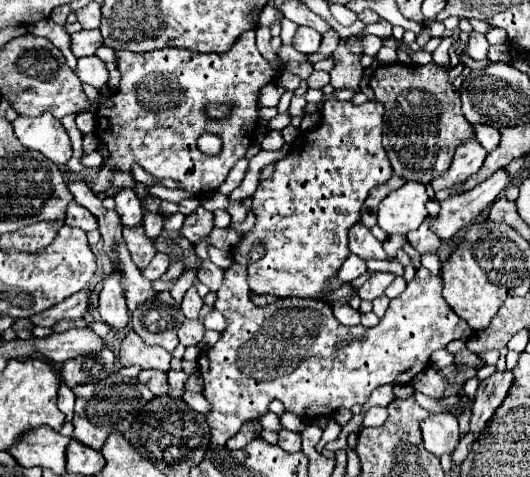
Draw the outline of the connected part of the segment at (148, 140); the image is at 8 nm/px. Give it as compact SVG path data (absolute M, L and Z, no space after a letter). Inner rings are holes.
M247 30L245 34L241 34L241 38L237 38L231 50L223 54L217 54L217 52L197 54L191 50L177 50L177 48L153 50L153 52L143 52L143 54L117 50L117 54L119 54L117 66L121 72L119 92L111 98L113 100L111 108L97 110L97 136L107 144L111 152L111 160L101 166L93 192L105 192L110 187L111 168L131 172L135 162L157 180L161 178L179 180L183 190L189 190L197 196L205 196L217 190L221 182L227 178L229 170L235 166L235 162L243 158L247 148L253 144L255 128L259 122L259 116L257 116L259 90L275 78L275 70L259 54L255 46L255 30ZM211 102L231 102L233 104L231 114L225 118L209 118L207 106ZM203 134L215 134L223 140L223 148L219 154L207 156L197 148L197 140Z

